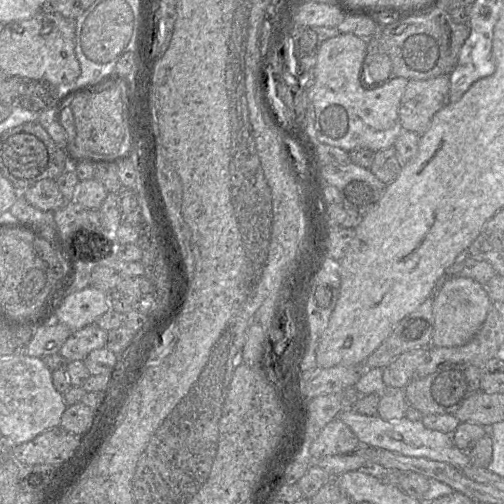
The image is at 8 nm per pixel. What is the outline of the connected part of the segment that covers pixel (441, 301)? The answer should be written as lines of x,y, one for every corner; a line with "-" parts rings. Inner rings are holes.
453,276
444,281
433,303
435,318
431,346
455,347
468,343
482,327
492,306
485,285
472,278

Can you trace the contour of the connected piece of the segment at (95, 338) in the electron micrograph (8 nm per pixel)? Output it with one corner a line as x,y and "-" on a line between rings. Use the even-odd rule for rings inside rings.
96,324
87,325
73,331
58,353
67,361
83,361
91,351
105,347
107,333

